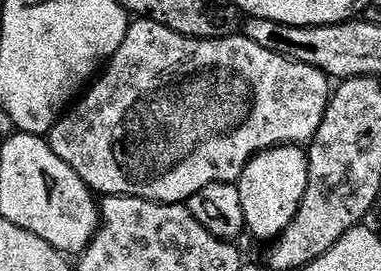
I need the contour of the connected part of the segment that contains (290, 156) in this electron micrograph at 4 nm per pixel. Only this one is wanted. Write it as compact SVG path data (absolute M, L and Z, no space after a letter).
M277 145L255 154L247 167L243 167L241 178L235 182L248 236L258 237L264 243L280 237L299 211L308 178L309 154L300 145Z

